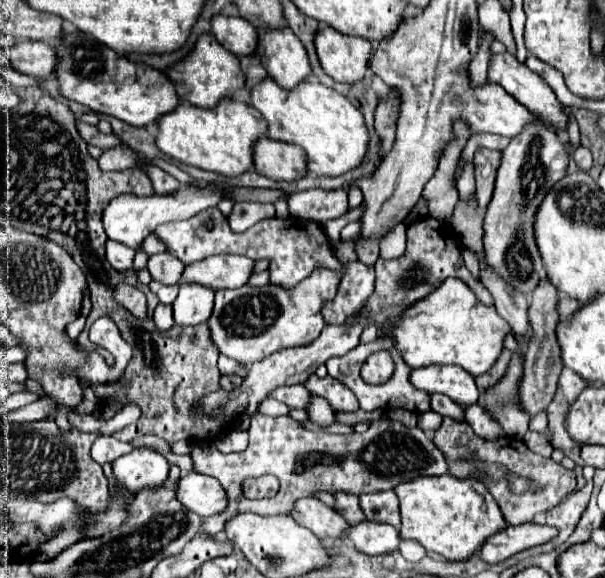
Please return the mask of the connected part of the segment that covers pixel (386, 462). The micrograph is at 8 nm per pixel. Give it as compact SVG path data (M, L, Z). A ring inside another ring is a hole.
M253 416L249 428L249 446L243 452L223 454L211 442L199 442L191 450L195 470L219 480L227 492L229 504L223 512L203 520L203 532L215 536L223 530L225 520L239 512L255 512L261 516L287 514L295 500L311 496L317 490L329 494L367 494L377 490L391 490L401 482L417 476L439 476L447 472L447 460L433 440L419 428L407 428L395 420L375 420L363 434L321 434L299 426L291 416ZM273 474L279 480L279 492L273 498L249 500L243 496L243 480Z

